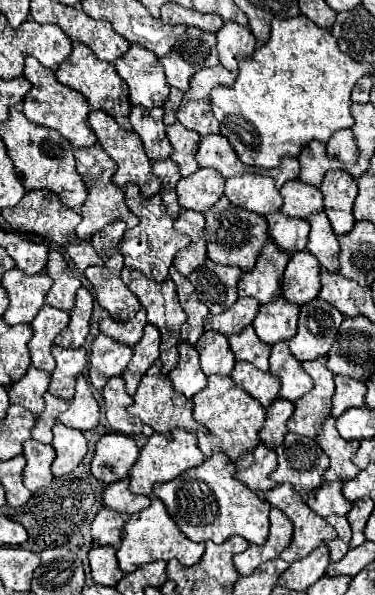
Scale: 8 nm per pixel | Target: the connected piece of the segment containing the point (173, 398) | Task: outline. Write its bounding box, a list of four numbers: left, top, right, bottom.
[129,360,201,436]

